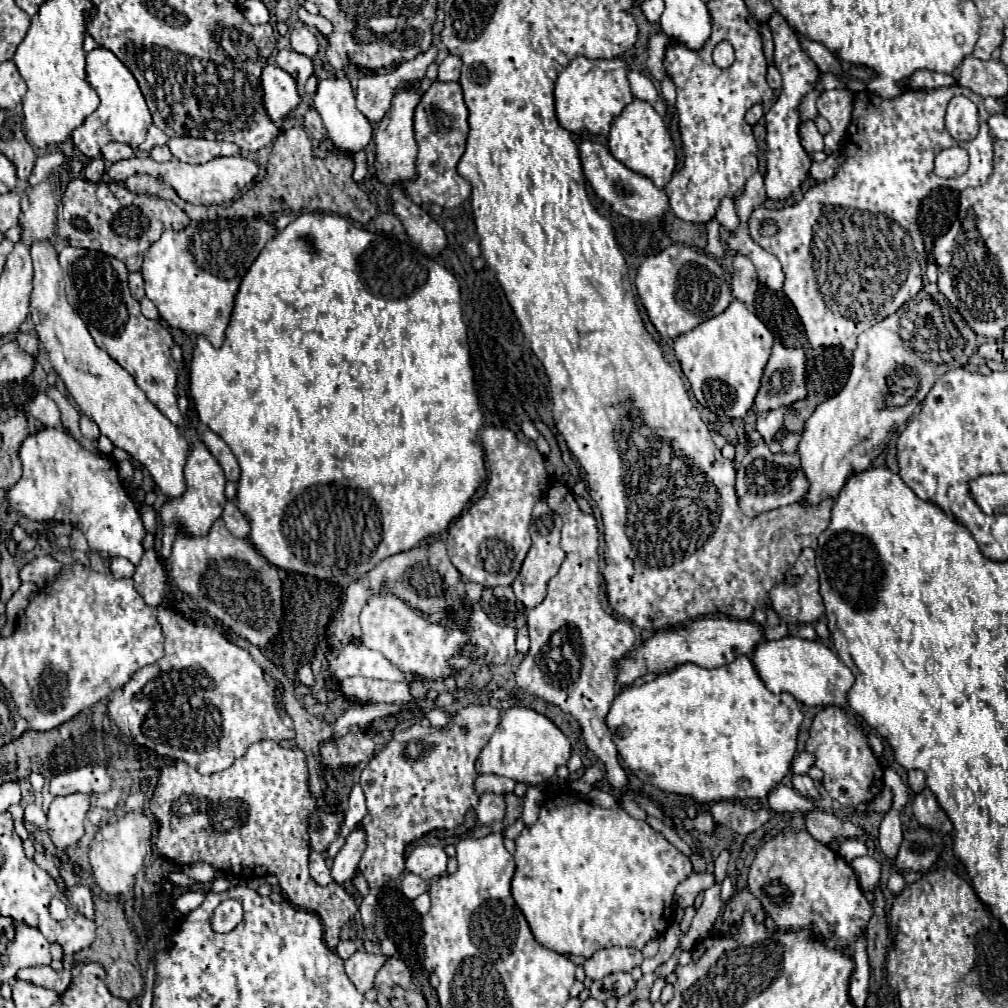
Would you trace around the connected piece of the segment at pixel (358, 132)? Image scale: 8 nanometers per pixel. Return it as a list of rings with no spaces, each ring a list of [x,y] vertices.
[[[346,76],[338,78],[324,78],[318,82],[318,90],[314,96],[314,110],[320,114],[324,128],[328,130],[328,138],[334,142],[336,148],[346,152],[358,152],[364,150],[372,138],[372,126],[366,120],[366,116],[356,108],[356,94],[350,86],[350,80]]]

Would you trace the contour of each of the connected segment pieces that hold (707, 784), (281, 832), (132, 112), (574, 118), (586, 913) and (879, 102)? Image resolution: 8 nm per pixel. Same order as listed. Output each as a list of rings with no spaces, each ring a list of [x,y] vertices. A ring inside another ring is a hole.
[[[738,656],[734,662],[708,670],[696,664],[682,664],[658,678],[624,688],[608,712],[608,728],[626,766],[644,782],[652,782],[664,792],[690,796],[706,806],[722,800],[764,800],[786,772],[797,751],[797,736],[804,715],[802,706],[786,692],[772,694],[760,680],[752,660]]]
[[[274,740],[254,742],[242,758],[238,758],[230,768],[214,772],[208,776],[198,774],[184,760],[172,760],[170,766],[162,768],[158,786],[150,804],[152,814],[160,822],[156,850],[160,856],[176,862],[208,862],[216,870],[230,872],[238,878],[254,878],[262,874],[274,874],[280,882],[280,888],[286,900],[300,908],[314,912],[322,918],[326,930],[326,944],[334,950],[338,944],[338,934],[344,922],[348,922],[356,912],[356,902],[346,894],[340,884],[318,886],[308,874],[308,854],[310,854],[310,836],[308,836],[308,816],[316,810],[316,798],[308,786],[308,766],[306,754],[300,748],[282,748]]]
[[[96,48],[86,54],[86,70],[90,86],[94,86],[100,96],[100,106],[72,132],[74,146],[88,158],[94,158],[100,154],[100,148],[112,140],[130,146],[142,144],[146,130],[152,124],[152,116],[134,74],[106,48]]]
[[[578,56],[574,58],[564,72],[556,80],[556,116],[558,122],[570,130],[570,132],[590,132],[590,134],[602,134],[606,136],[610,130],[610,124],[614,118],[618,118],[628,106],[634,96],[630,92],[630,82],[628,82],[628,64],[622,58],[586,58]]]
[[[560,794],[560,796],[552,796],[544,802],[544,806],[540,808],[538,820],[532,826],[526,826],[522,830],[522,834],[514,840],[516,842],[516,852],[514,852],[514,860],[516,860],[516,874],[512,878],[512,896],[518,904],[518,908],[522,910],[522,914],[526,916],[530,930],[534,934],[534,938],[548,950],[554,950],[558,954],[574,954],[574,956],[584,956],[584,958],[592,958],[592,954],[596,950],[602,948],[612,948],[612,946],[632,946],[642,950],[644,944],[650,938],[660,938],[666,928],[672,924],[672,896],[674,890],[680,882],[684,882],[690,874],[692,874],[692,864],[690,858],[684,856],[678,848],[674,848],[660,832],[656,832],[650,824],[646,824],[644,820],[636,820],[632,818],[620,804],[614,808],[600,808],[590,804],[588,800],[576,796],[576,794]]]
[[[942,86],[934,90],[906,90],[900,96],[890,100],[862,90],[854,94],[852,102],[852,120],[842,140],[840,152],[846,154],[844,162],[838,166],[836,174],[830,180],[818,180],[804,192],[802,202],[792,206],[784,206],[780,210],[768,210],[758,206],[748,220],[750,236],[764,250],[774,254],[784,270],[784,294],[794,304],[808,342],[818,346],[840,346],[846,350],[856,350],[856,338],[888,314],[896,312],[904,302],[916,296],[922,290],[922,268],[924,268],[924,244],[918,228],[918,208],[924,196],[928,196],[934,188],[948,186],[956,192],[962,192],[968,186],[980,186],[992,174],[992,136],[988,132],[988,112],[984,110],[982,96],[972,94],[972,90],[962,86]],[[954,96],[970,98],[980,112],[980,132],[970,142],[954,140],[944,128],[944,112]],[[962,146],[970,154],[970,168],[966,174],[958,178],[938,178],[934,174],[934,158],[944,148]],[[840,208],[856,208],[862,212],[840,212]],[[772,218],[778,224],[778,234],[762,236],[758,226],[762,220]]]

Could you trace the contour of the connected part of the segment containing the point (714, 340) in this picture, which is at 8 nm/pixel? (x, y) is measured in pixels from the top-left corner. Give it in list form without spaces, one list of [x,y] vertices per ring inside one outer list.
[[[732,300],[722,314],[678,336],[674,340],[674,352],[702,406],[720,418],[744,418],[754,406],[760,390],[760,378],[770,358],[772,342],[772,332],[756,318],[756,314],[752,314],[744,302]]]

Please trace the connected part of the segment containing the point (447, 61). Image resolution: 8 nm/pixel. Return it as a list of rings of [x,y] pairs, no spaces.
[[[450,54],[448,58],[444,58],[444,62],[438,68],[438,80],[444,80],[444,82],[458,80],[460,78],[460,68],[462,68],[462,60],[458,56]]]

